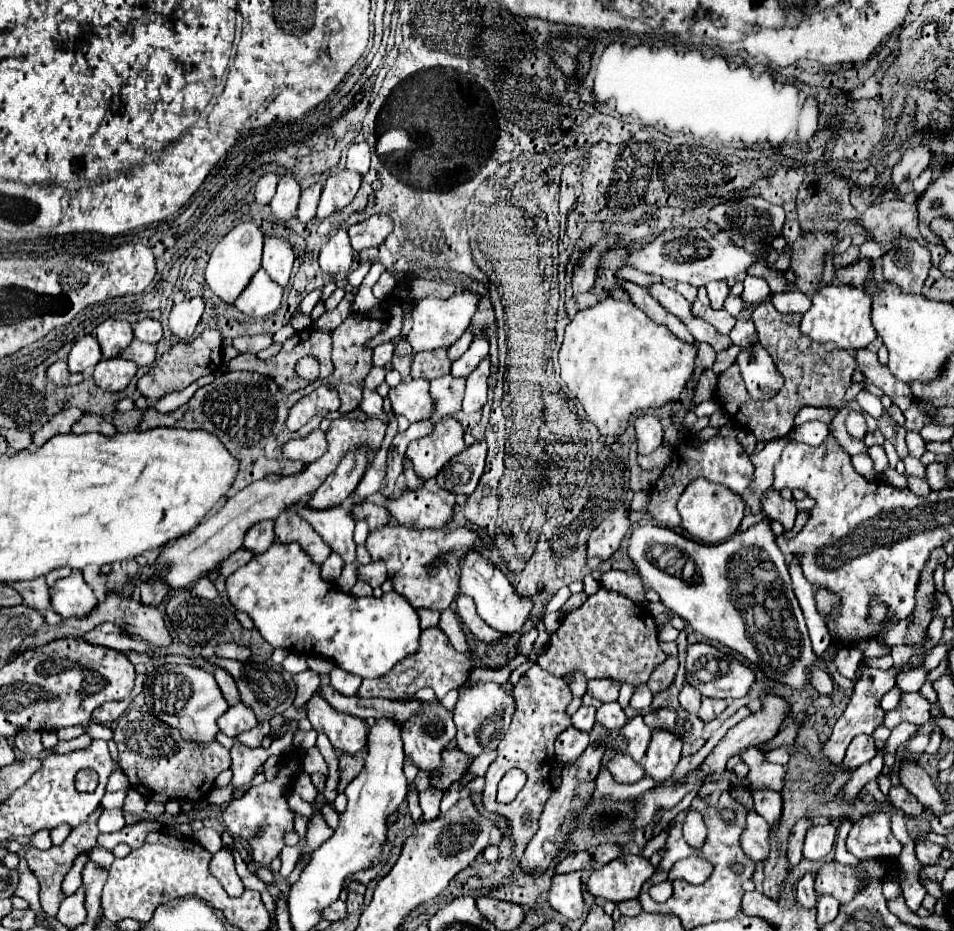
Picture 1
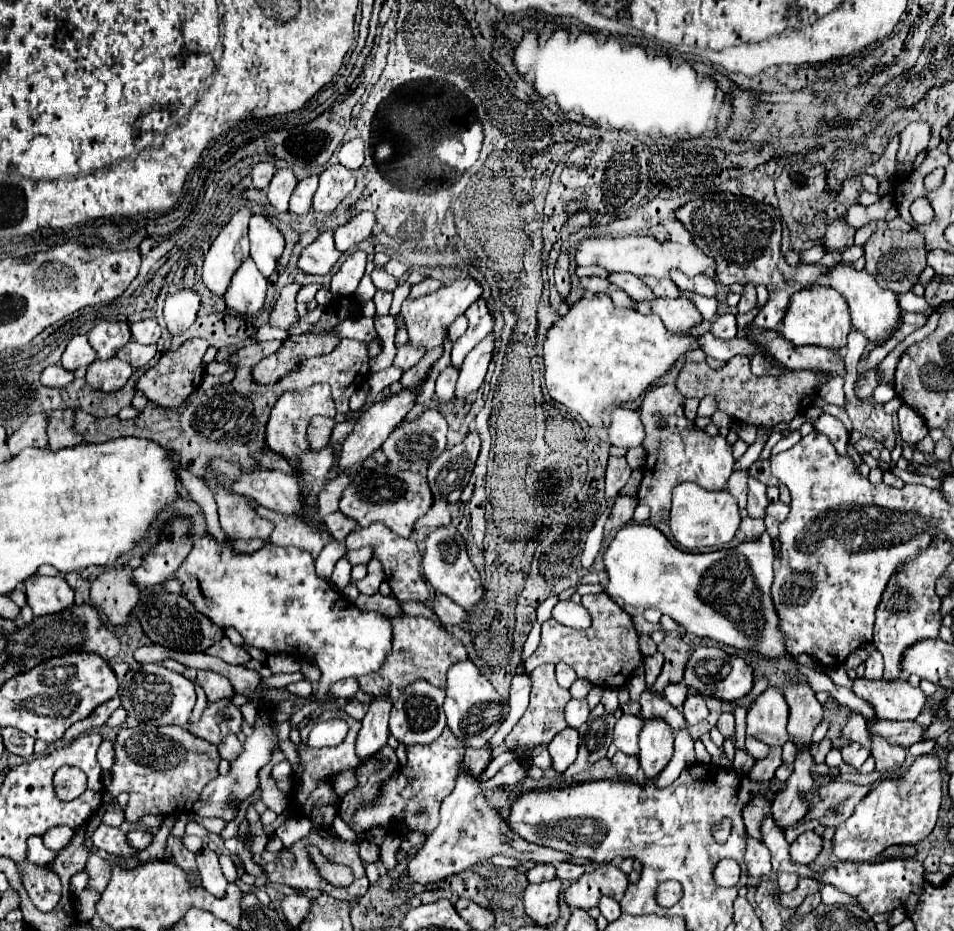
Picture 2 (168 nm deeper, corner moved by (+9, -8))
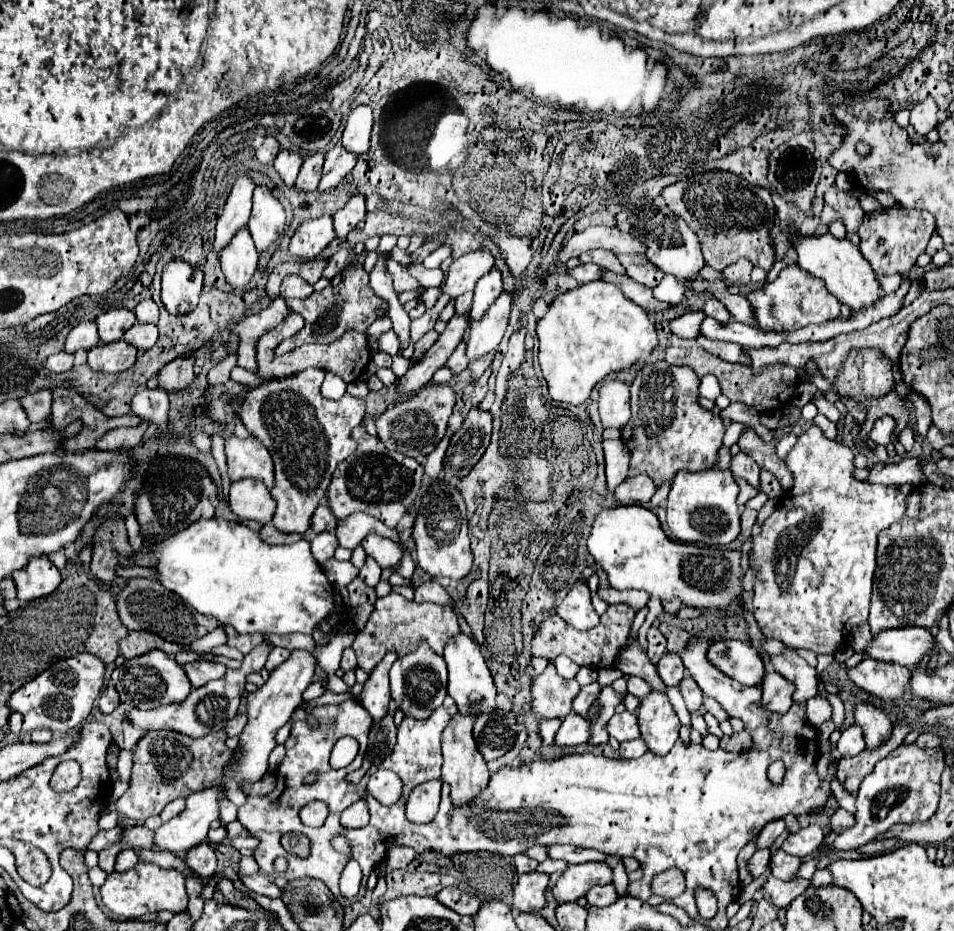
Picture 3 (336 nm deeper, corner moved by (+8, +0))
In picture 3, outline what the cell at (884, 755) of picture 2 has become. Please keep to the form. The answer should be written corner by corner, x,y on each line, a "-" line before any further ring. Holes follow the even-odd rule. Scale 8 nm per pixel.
858,703
854,709
854,719
864,729
864,739
868,749
882,745
882,741
890,737
892,721
886,717
886,713
880,707
872,703

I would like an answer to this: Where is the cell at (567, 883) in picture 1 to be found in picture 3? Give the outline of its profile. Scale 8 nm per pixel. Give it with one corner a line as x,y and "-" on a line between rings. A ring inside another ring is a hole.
524,873
518,877
518,883
512,891
512,907
516,913
540,911
546,905
544,891
548,885
548,875
544,873

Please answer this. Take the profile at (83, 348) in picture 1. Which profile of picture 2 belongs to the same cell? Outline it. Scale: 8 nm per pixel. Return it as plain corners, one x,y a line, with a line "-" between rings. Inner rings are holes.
75,335
63,353
61,365
67,371
75,371
79,367
89,367
93,361
95,361
95,351
91,349
87,335

